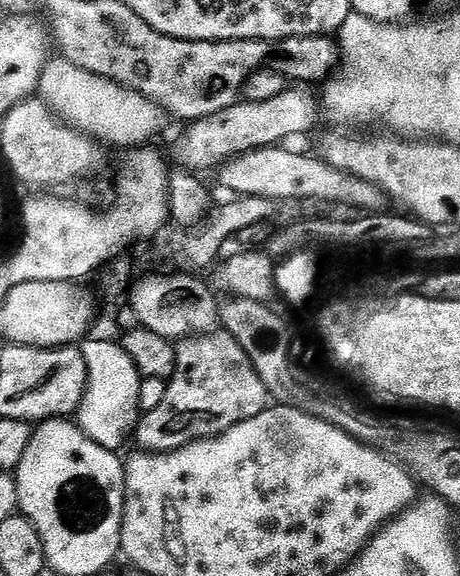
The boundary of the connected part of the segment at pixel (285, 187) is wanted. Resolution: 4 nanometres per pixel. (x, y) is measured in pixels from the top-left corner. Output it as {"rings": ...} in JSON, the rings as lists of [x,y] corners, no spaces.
{"rings":[[[281,145],[265,146],[259,150],[253,150],[247,154],[239,154],[237,158],[231,158],[223,162],[217,171],[218,182],[226,190],[231,190],[231,195],[248,197],[262,197],[279,200],[279,198],[315,198],[318,202],[344,202],[350,206],[372,206],[378,197],[375,187],[371,186],[351,174],[345,174],[342,170],[336,170],[318,156],[309,158],[306,154],[297,154],[294,150],[282,150]]]}

